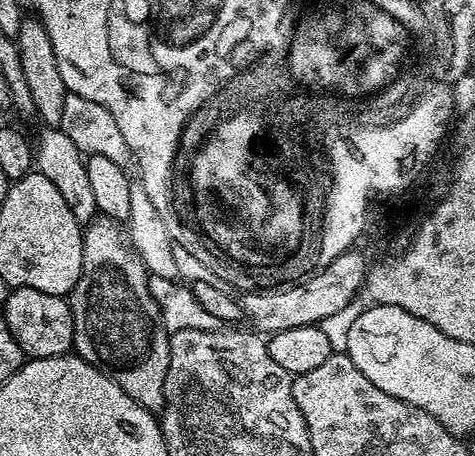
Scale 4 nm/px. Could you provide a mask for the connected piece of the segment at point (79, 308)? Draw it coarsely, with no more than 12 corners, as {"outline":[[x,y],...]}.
{"outline":[[119,221],[82,233],[73,351],[149,412],[170,361]]}

